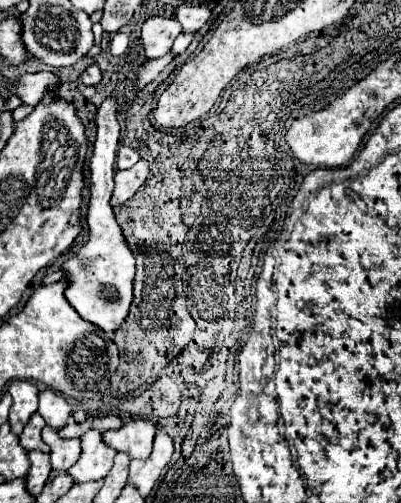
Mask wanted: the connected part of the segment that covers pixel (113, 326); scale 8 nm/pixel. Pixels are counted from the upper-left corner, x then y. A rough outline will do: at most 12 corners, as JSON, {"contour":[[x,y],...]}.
{"contour":[[97,109],[89,241],[63,263],[67,301],[105,333],[133,301],[135,257],[109,205],[121,127]]}

